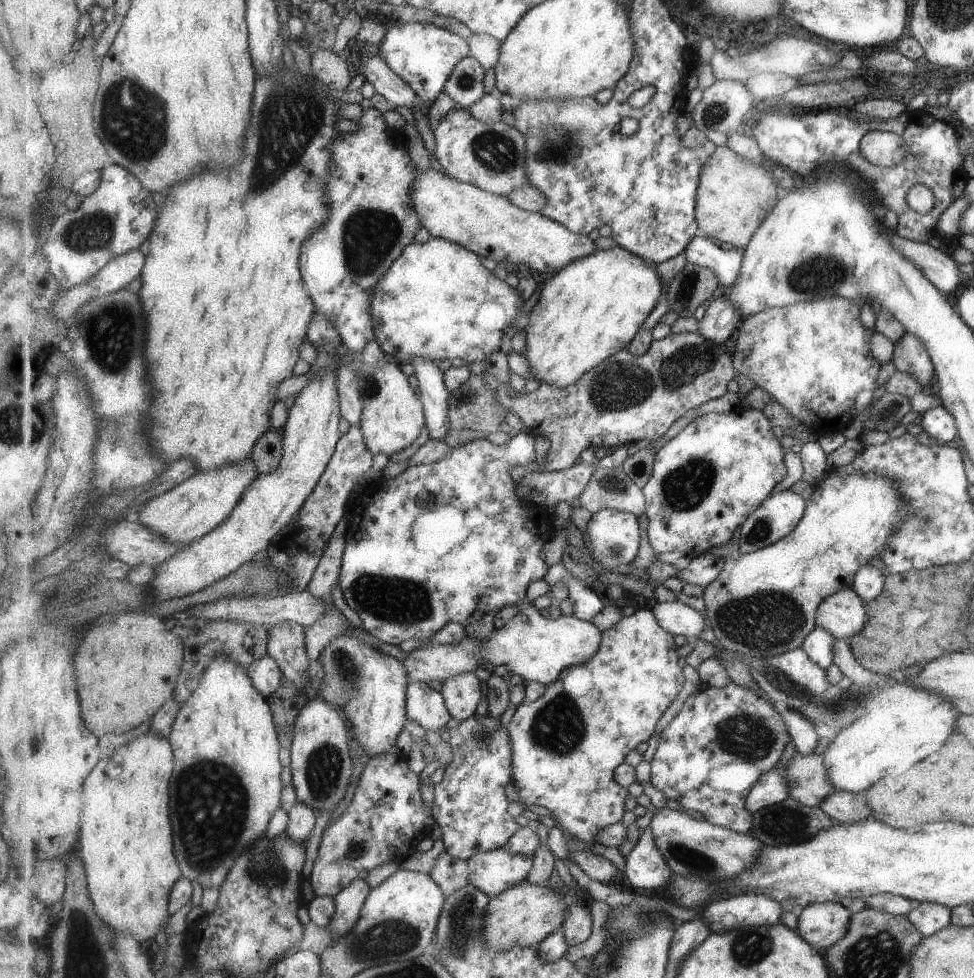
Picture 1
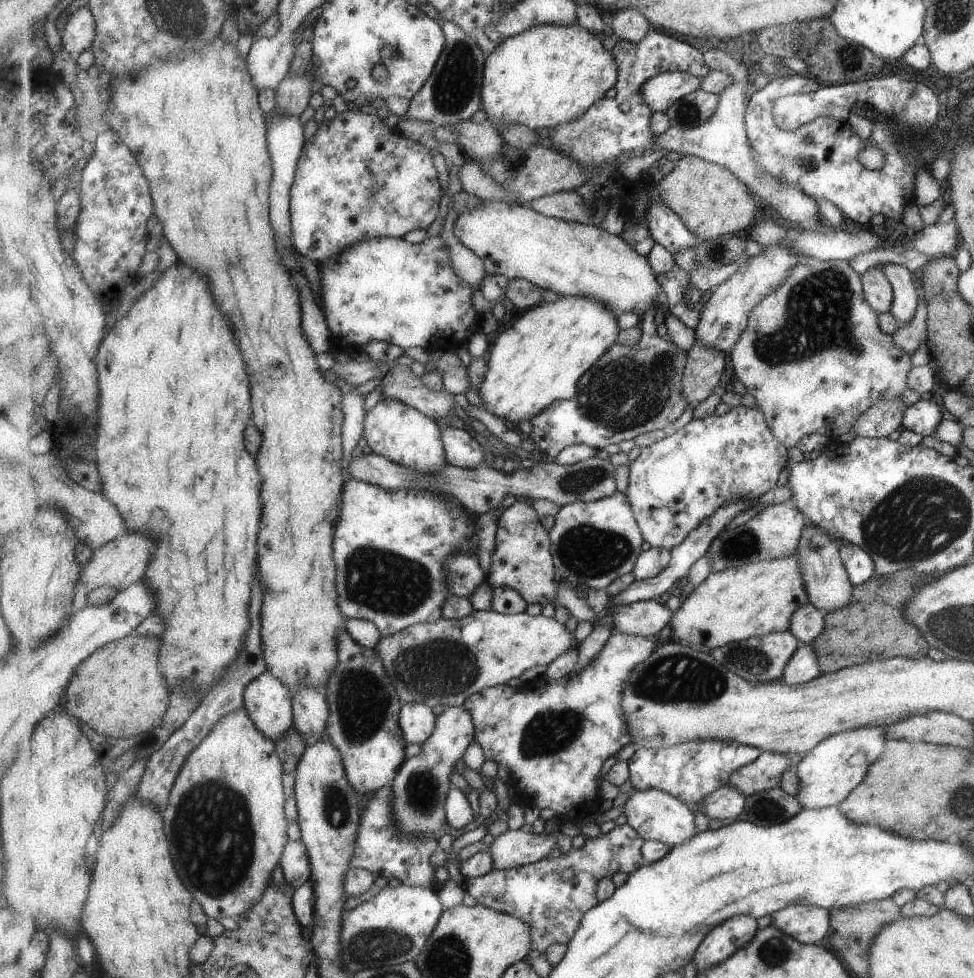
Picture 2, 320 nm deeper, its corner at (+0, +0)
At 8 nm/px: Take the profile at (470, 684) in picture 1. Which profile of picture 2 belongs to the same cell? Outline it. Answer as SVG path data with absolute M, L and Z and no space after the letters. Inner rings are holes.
M449 706L438 716L436 729L423 750L413 758L407 758L397 776L393 780L395 798L393 808L397 816L397 824L405 834L436 838L442 835L443 826L447 823L445 802L449 790L453 788L451 776L457 762L463 759L467 748L476 738L476 727L473 716L465 706Z

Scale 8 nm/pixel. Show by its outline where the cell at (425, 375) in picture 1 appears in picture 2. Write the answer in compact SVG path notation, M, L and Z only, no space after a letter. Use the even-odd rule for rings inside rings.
M452 427L442 429L442 433L449 464L466 469L485 466L485 450L475 440L472 430Z

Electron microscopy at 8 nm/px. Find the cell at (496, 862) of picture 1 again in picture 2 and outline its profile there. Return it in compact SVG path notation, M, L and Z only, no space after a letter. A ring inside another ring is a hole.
M628 823L617 826L607 834L600 834L594 840L587 839L582 848L563 853L559 857L547 856L541 861L519 866L511 869L500 870L493 868L484 876L478 878L464 879L466 892L477 900L479 905L490 907L491 909L511 914L516 918L521 918L532 927L532 949L545 953L549 946L553 944L569 945L580 929L584 921L585 914L600 904L598 890L601 878L612 876L617 872L626 873L628 876L637 873L646 862L641 848L645 845L645 840Z

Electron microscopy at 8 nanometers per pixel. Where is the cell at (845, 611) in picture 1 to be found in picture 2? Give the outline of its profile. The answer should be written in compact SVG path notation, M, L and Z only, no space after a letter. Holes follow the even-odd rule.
M807 526L805 534L801 536L801 544L798 548L801 554L801 568L805 574L805 582L809 590L810 603L825 613L834 613L844 609L852 600L852 584L845 571L843 560L840 559L839 550L826 531L819 527Z

